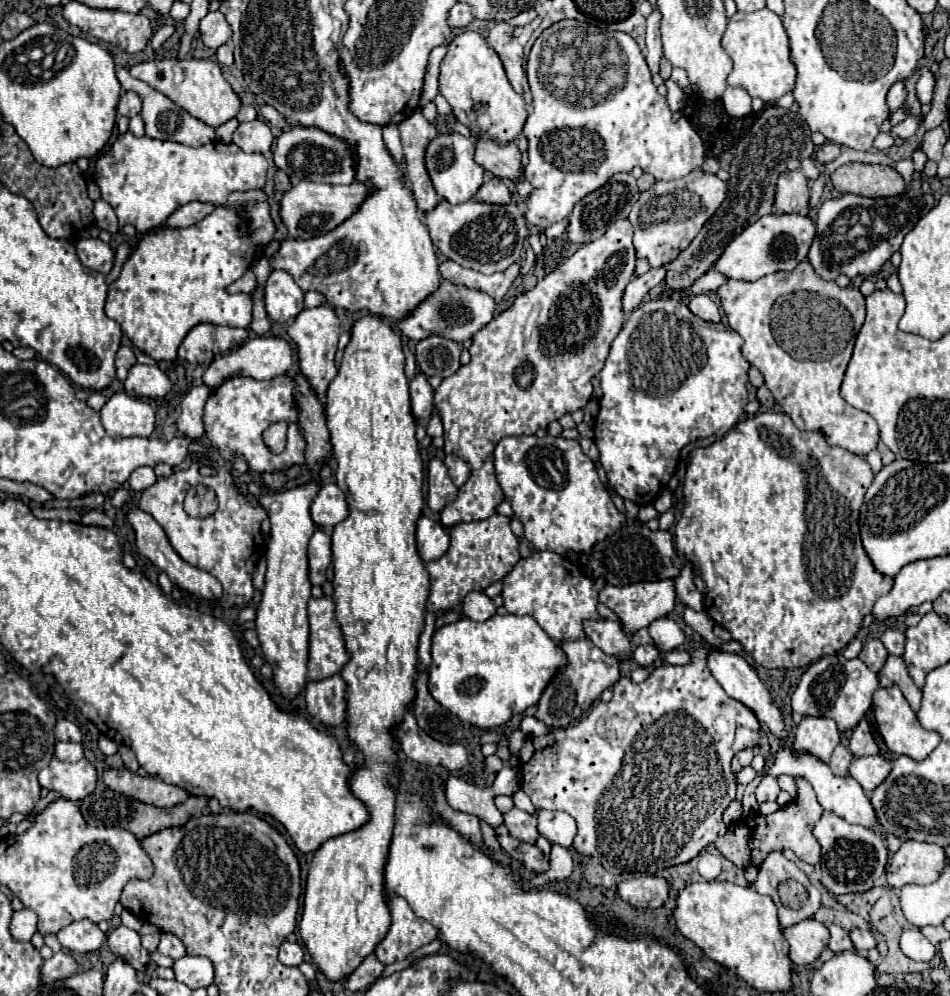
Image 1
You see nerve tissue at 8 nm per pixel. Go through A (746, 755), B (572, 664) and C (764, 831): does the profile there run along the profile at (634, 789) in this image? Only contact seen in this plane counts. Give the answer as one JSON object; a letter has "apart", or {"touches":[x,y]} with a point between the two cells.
{"A":{"touches":[735,754]},"B":{"touches":[572,723]},"C":{"touches":[719,836]}}

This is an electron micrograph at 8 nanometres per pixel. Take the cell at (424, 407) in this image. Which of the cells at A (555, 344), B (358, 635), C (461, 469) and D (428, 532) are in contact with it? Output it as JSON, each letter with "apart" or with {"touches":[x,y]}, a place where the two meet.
{"A":{"touches":[432,400]},"B":{"touches":[410,401]},"C":"apart","D":"apart"}

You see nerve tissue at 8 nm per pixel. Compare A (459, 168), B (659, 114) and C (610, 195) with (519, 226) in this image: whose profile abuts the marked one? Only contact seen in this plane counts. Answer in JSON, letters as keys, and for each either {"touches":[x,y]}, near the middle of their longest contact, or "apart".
{"A":{"touches":[455,203]},"B":{"touches":[524,217]},"C":"apart"}

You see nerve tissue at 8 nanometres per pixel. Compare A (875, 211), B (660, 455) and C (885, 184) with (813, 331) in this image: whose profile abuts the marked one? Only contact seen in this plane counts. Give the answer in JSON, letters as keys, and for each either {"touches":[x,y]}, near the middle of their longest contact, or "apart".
{"A":{"touches":[816,272]},"B":{"touches":[742,340]},"C":"apart"}

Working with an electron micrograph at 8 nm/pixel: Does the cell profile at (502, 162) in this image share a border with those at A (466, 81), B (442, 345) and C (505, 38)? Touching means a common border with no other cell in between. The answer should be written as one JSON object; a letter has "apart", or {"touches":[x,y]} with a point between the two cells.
{"A":{"touches":[495,140]},"B":"apart","C":"apart"}

